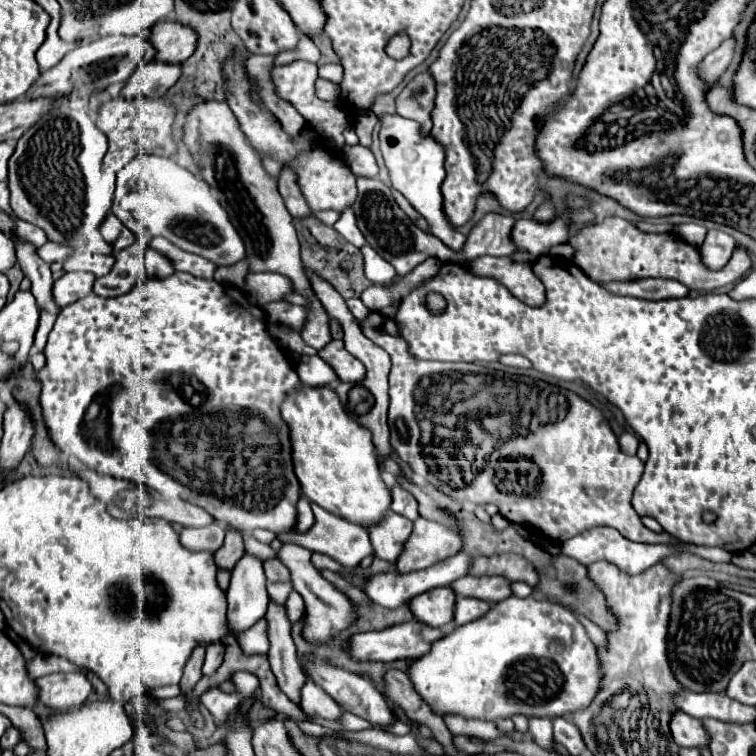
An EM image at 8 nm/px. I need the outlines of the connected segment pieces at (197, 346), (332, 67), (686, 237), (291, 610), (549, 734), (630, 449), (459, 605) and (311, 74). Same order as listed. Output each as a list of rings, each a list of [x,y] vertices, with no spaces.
[[[173,273],[165,279],[147,279],[135,285],[129,293],[119,297],[99,297],[89,295],[61,309],[49,341],[45,345],[45,367],[37,373],[41,383],[41,409],[43,423],[49,431],[51,441],[63,451],[77,457],[85,467],[95,469],[101,475],[111,475],[115,479],[129,479],[149,489],[159,491],[163,497],[181,497],[193,505],[203,507],[217,521],[223,521],[239,531],[271,529],[273,533],[291,533],[297,527],[297,501],[299,501],[299,481],[293,471],[291,439],[289,427],[281,417],[281,403],[289,393],[301,387],[301,379],[295,371],[295,363],[279,347],[269,331],[267,319],[261,307],[253,305],[241,289],[217,283],[215,279],[201,279],[191,273]]]
[[[327,63],[327,65],[319,65],[319,77],[329,79],[333,83],[339,83],[343,77],[343,67],[337,63]]]
[[[685,223],[685,225],[677,225],[677,227],[675,227],[675,233],[677,233],[683,241],[687,241],[687,243],[691,243],[691,245],[695,245],[695,247],[701,247],[707,229],[705,229],[703,225]]]
[[[293,590],[285,603],[285,611],[287,611],[287,617],[291,621],[291,625],[295,625],[297,621],[303,619],[305,615],[305,603],[303,603],[303,598],[301,595]]]
[[[529,719],[529,733],[533,735],[533,741],[545,749],[551,749],[553,743],[553,727],[551,719]]]
[[[621,433],[619,437],[619,445],[621,445],[621,451],[627,453],[627,455],[635,455],[637,453],[637,445],[639,445],[639,439],[631,433]]]
[[[457,597],[455,603],[455,623],[463,625],[469,621],[475,621],[483,617],[489,611],[491,603],[481,601],[481,599],[469,599],[469,597]]]
[[[293,61],[289,65],[279,65],[273,69],[273,81],[277,87],[279,97],[287,99],[289,103],[293,103],[293,107],[305,117],[305,121],[325,139],[325,143],[329,147],[333,147],[335,151],[341,151],[345,145],[343,139],[343,129],[353,125],[353,117],[351,113],[345,109],[345,117],[343,117],[343,107],[339,101],[323,101],[319,97],[315,97],[315,81],[317,81],[317,65],[309,63],[309,61]]]

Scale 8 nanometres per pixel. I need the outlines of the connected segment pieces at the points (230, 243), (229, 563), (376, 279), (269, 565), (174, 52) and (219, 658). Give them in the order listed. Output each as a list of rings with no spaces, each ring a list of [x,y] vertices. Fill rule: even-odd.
[[[137,155],[127,167],[123,167],[117,173],[111,211],[135,233],[137,241],[149,243],[151,237],[161,235],[183,251],[207,257],[217,265],[233,265],[245,257],[239,233],[231,225],[227,211],[211,195],[207,183],[169,157]]]
[[[229,529],[225,535],[225,543],[219,551],[215,551],[215,563],[217,567],[233,569],[235,563],[245,555],[245,545],[243,545],[243,533]]]
[[[369,245],[361,247],[363,263],[365,263],[365,275],[373,283],[385,283],[395,277],[395,269]]]
[[[275,557],[275,559],[269,559],[265,561],[265,575],[267,575],[267,581],[271,583],[279,583],[279,581],[291,581],[291,573],[289,569]]]
[[[161,21],[153,27],[151,45],[155,47],[155,59],[163,63],[183,63],[195,51],[197,35],[189,27],[181,27],[173,21]]]
[[[222,641],[213,643],[206,648],[206,655],[202,667],[204,676],[212,676],[223,662],[225,645]]]

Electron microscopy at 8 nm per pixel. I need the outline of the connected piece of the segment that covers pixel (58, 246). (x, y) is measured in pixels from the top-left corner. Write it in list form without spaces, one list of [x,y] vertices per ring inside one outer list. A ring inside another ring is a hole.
[[[47,241],[43,247],[39,247],[39,257],[47,263],[55,263],[55,261],[63,261],[69,255],[73,255],[71,247],[63,247],[63,243],[51,243]]]

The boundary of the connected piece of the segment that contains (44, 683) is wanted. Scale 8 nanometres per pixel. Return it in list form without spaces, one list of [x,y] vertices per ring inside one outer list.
[[[57,673],[37,679],[39,701],[45,707],[69,711],[85,705],[93,695],[93,683],[81,673]]]

